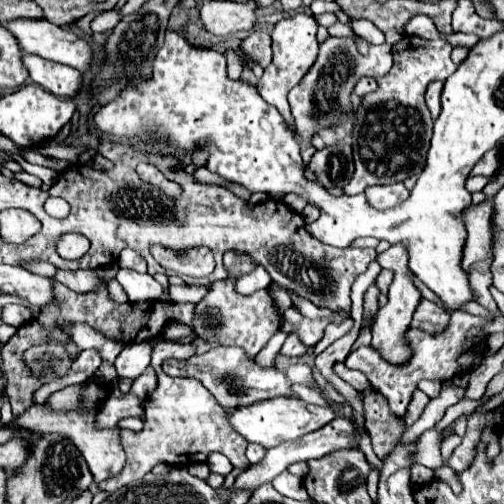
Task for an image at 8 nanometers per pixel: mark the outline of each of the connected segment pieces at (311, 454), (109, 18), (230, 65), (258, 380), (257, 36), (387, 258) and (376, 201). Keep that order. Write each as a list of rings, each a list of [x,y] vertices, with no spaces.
[[[337,417],[335,421],[331,421],[331,425],[325,425],[321,431],[307,433],[307,437],[301,437],[301,439],[295,439],[295,441],[287,441],[287,443],[275,447],[275,449],[269,449],[267,457],[261,463],[251,465],[251,469],[247,469],[245,473],[241,473],[237,477],[235,489],[257,489],[257,485],[273,481],[291,463],[321,459],[321,457],[325,457],[329,453],[335,453],[335,451],[341,451],[341,449],[359,449],[359,439],[355,437],[355,433],[357,433],[357,425],[355,425],[353,417]]]
[[[107,11],[107,13],[99,13],[93,21],[91,21],[91,29],[93,33],[109,33],[117,21],[121,19],[121,15],[117,11]]]
[[[229,49],[226,52],[227,59],[227,72],[228,76],[232,80],[237,80],[240,78],[243,67],[239,61],[239,57],[235,50]]]
[[[213,347],[203,355],[195,355],[191,361],[167,361],[165,373],[171,377],[193,377],[199,379],[213,397],[227,409],[235,411],[241,407],[249,407],[253,403],[275,399],[275,397],[295,397],[287,375],[277,367],[259,367],[247,353],[239,347]]]
[[[263,31],[251,33],[251,35],[243,41],[241,49],[243,49],[249,57],[253,57],[261,67],[267,67],[267,65],[271,63],[271,37],[269,37],[269,33],[263,33]]]
[[[393,245],[389,247],[385,253],[379,255],[379,265],[383,269],[391,269],[395,271],[395,279],[391,283],[391,289],[389,289],[389,303],[385,307],[381,307],[377,311],[377,317],[373,321],[373,339],[371,339],[371,347],[389,363],[393,365],[403,365],[409,361],[411,357],[411,349],[405,341],[405,333],[409,329],[409,323],[411,323],[411,315],[415,311],[415,307],[419,305],[421,301],[421,293],[415,289],[415,285],[411,283],[411,277],[409,277],[409,269],[407,269],[407,253],[403,253],[403,245]]]
[[[395,183],[395,185],[375,185],[375,187],[367,187],[365,195],[371,203],[371,207],[383,211],[383,209],[391,209],[395,205],[399,205],[403,199],[409,197],[409,191],[403,187],[403,183]]]

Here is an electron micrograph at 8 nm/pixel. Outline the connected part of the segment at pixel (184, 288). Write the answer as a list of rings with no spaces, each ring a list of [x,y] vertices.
[[[179,285],[179,287],[169,287],[169,295],[173,301],[189,301],[197,303],[203,299],[209,291],[209,285]]]

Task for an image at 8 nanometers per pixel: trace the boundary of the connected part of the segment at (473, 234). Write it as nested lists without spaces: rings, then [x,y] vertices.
[[[485,201],[481,205],[471,205],[471,209],[463,215],[467,221],[467,245],[465,245],[465,259],[463,267],[477,263],[479,259],[493,257],[493,201]]]

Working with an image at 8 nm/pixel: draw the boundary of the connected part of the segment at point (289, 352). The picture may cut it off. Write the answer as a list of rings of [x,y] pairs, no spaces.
[[[289,335],[285,339],[285,345],[283,345],[283,355],[287,355],[287,357],[301,357],[305,353],[305,349],[307,347],[303,347],[303,343],[299,341],[297,335]]]

